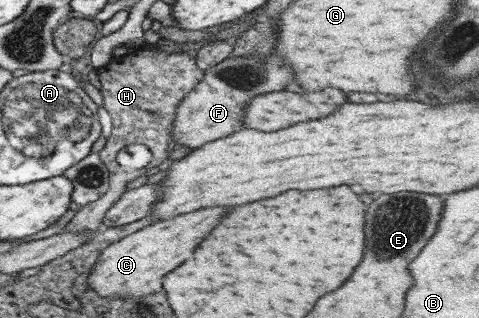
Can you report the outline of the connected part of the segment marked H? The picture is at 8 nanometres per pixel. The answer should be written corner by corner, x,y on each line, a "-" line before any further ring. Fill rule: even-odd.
148,44
137,50
130,49
128,54
111,59
105,67
98,70
103,108
108,112
112,124
110,135
97,153
100,162
109,172
108,189
97,200
83,205
76,211
63,231
88,235
97,231
101,228
106,209
110,209
112,203
116,203
116,199
125,193
126,185
136,177
144,175
148,167
162,163
173,152
173,148
178,146
172,140
172,130
170,130
174,121
174,111
184,94
194,89
202,80
203,71
196,67
194,58
189,57
187,53
165,54
164,51
170,51
170,49
162,47
159,50
154,44
-
131,143
146,145
152,154
148,167
129,170
116,165
115,153

